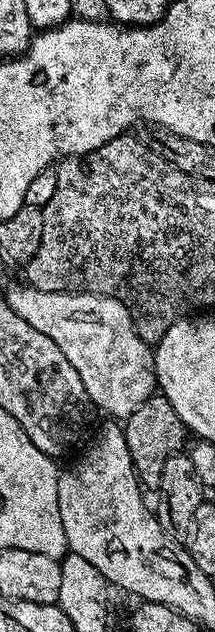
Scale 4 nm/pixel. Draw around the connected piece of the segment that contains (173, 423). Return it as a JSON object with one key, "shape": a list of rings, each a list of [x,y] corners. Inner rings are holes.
{"shape":[[[154,393],[128,419],[123,420],[126,446],[129,449],[130,461],[139,479],[139,484],[145,492],[159,492],[162,485],[162,473],[166,470],[166,461],[172,455],[181,454],[185,450],[184,435],[186,436],[185,416],[176,411],[176,404],[161,393]]]}

